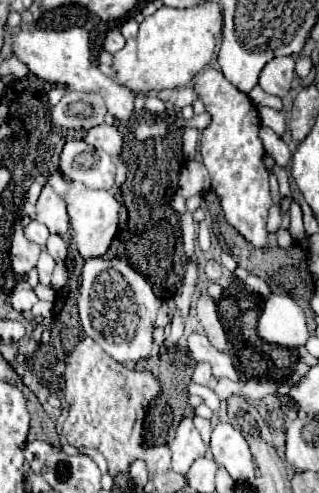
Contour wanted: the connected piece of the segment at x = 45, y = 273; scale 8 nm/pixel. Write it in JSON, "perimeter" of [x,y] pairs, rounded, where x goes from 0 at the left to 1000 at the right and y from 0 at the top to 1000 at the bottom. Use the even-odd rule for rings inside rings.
{"perimeter":[[[132,509],[132,517],[125,517],[113,542],[119,554],[125,554],[125,574],[138,574],[138,578],[150,582],[150,578],[157,578],[163,550],[169,550],[169,525],[163,525],[163,517],[144,513],[144,509]]]}

